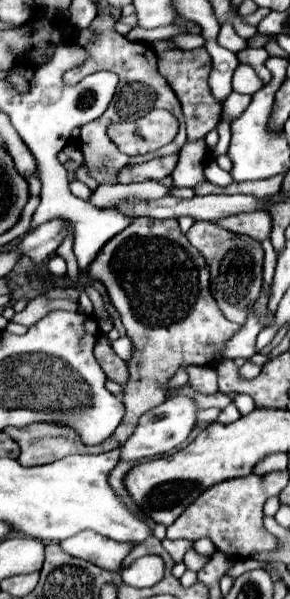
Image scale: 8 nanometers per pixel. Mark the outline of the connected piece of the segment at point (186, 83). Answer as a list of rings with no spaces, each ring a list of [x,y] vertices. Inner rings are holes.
[[[205,47],[193,50],[171,49],[158,55],[158,71],[169,82],[169,86],[175,90],[185,118],[187,118],[187,142],[195,142],[205,138],[207,132],[211,132],[219,118],[221,118],[221,102],[211,94],[211,88],[207,84],[211,74],[211,56],[207,54]]]

